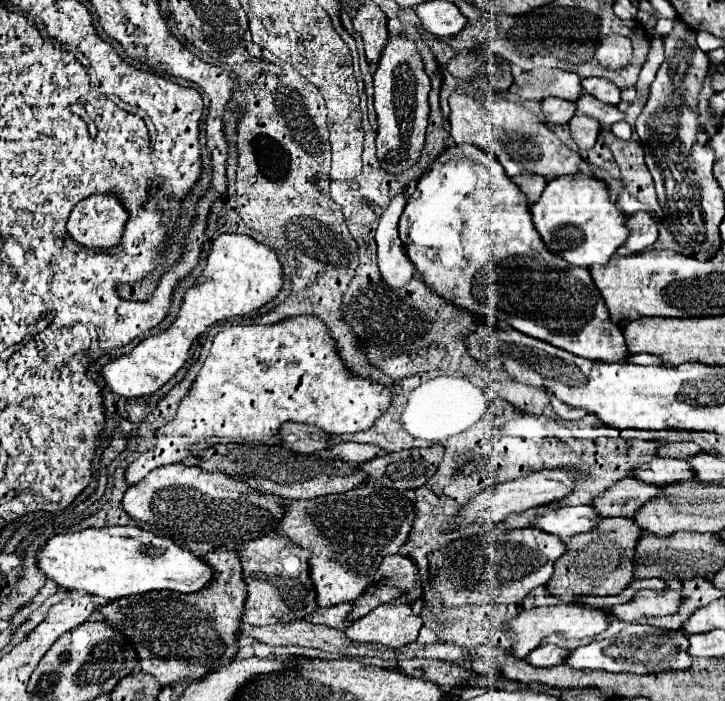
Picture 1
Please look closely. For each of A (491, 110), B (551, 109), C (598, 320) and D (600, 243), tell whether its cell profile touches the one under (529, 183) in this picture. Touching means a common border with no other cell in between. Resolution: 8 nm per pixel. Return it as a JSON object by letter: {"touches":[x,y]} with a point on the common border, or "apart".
{"A":{"touches":[532,173]},"B":"apart","C":{"touches":[521,190]},"D":{"touches":[540,194]}}

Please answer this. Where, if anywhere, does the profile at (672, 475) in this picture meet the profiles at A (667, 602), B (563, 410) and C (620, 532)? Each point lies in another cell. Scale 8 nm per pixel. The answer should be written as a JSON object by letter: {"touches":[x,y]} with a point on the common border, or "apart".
{"A":"apart","B":"apart","C":"apart"}

